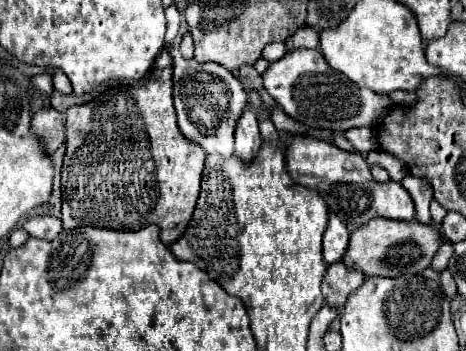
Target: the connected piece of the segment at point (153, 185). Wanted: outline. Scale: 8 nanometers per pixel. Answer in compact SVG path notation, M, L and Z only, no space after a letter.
M164 49L156 57L146 85L118 85L106 89L90 103L70 107L66 111L66 155L62 165L60 215L62 225L64 229L96 225L118 231L138 231L154 223L162 231L162 243L170 247L182 237L196 209L204 161L206 153L196 143L188 143L176 125L176 113L172 105L172 57Z

